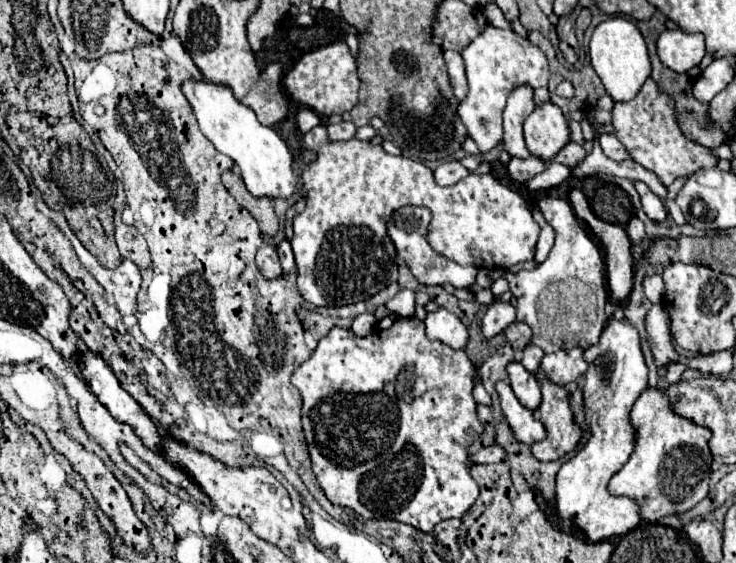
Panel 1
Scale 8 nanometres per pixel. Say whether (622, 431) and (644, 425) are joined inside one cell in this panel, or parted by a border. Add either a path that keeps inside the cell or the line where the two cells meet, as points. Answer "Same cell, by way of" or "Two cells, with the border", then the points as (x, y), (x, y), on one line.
Two cells, with the border (609, 484), (611, 478), (623, 468), (635, 449), (636, 432), (635, 427), (631, 424), (631, 410), (637, 398), (648, 387)

